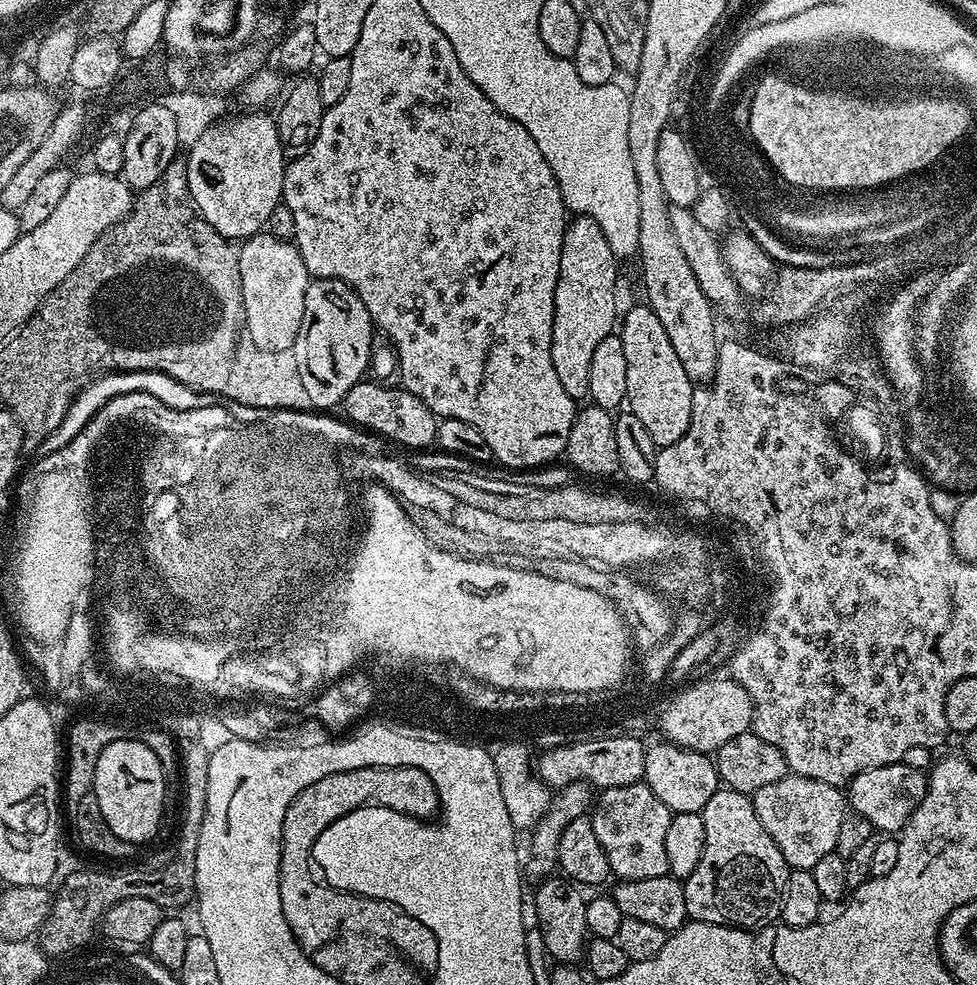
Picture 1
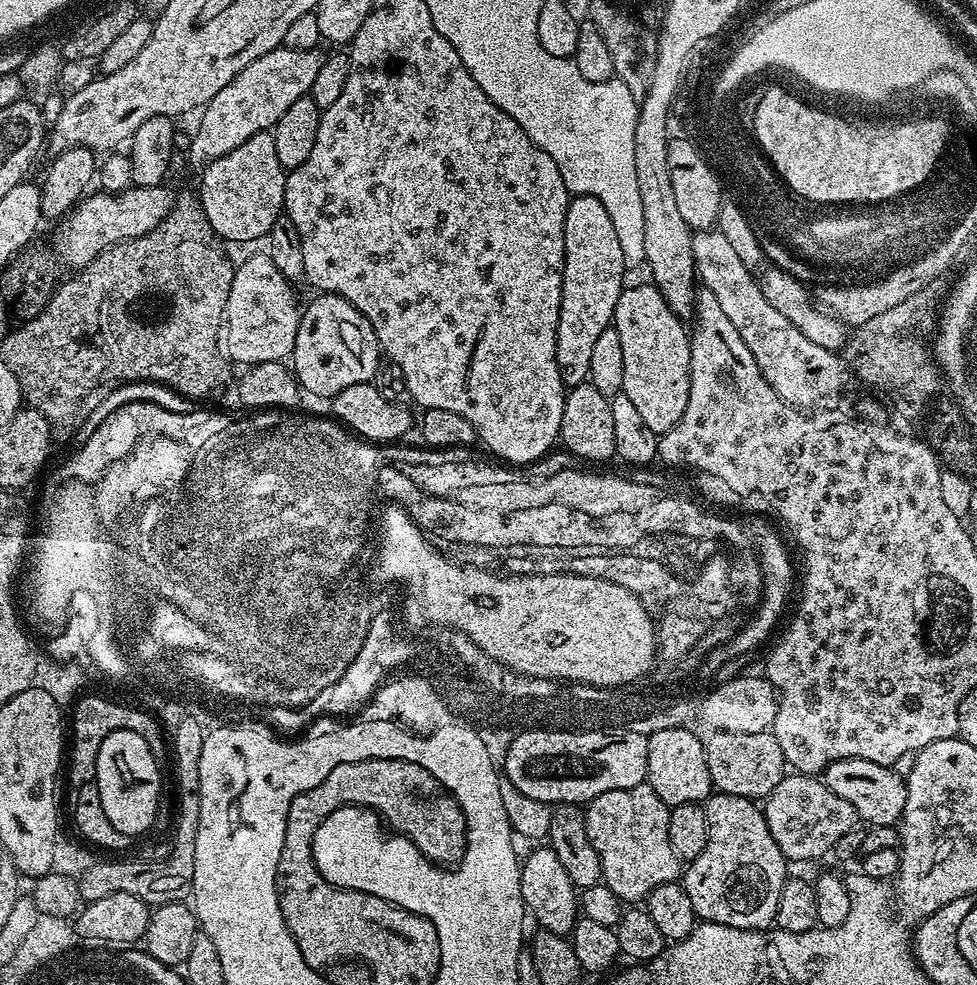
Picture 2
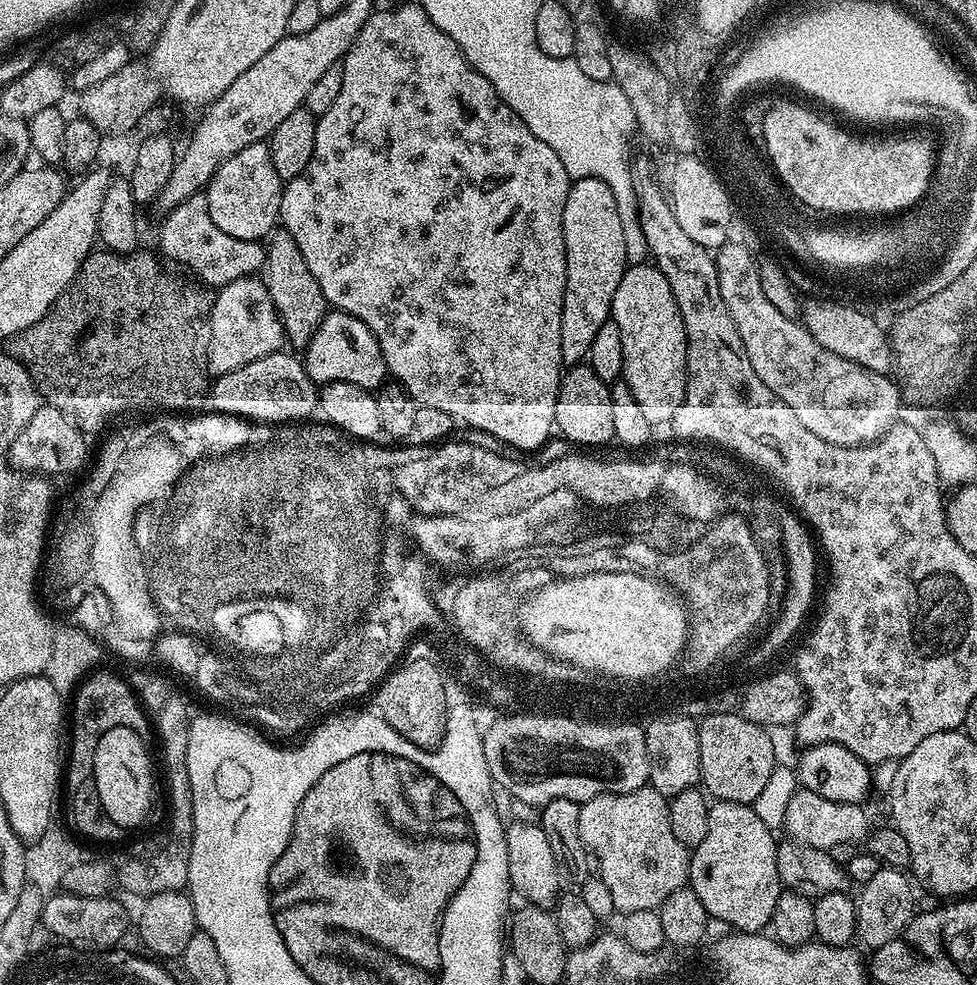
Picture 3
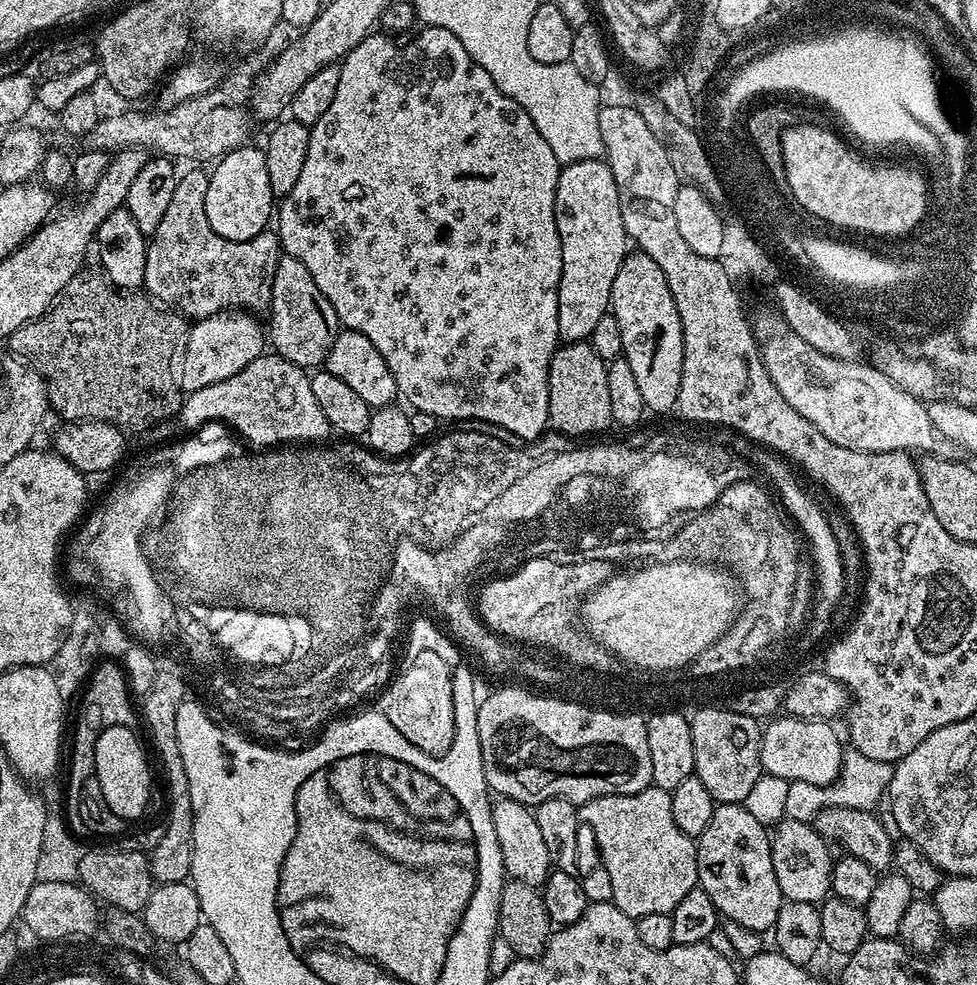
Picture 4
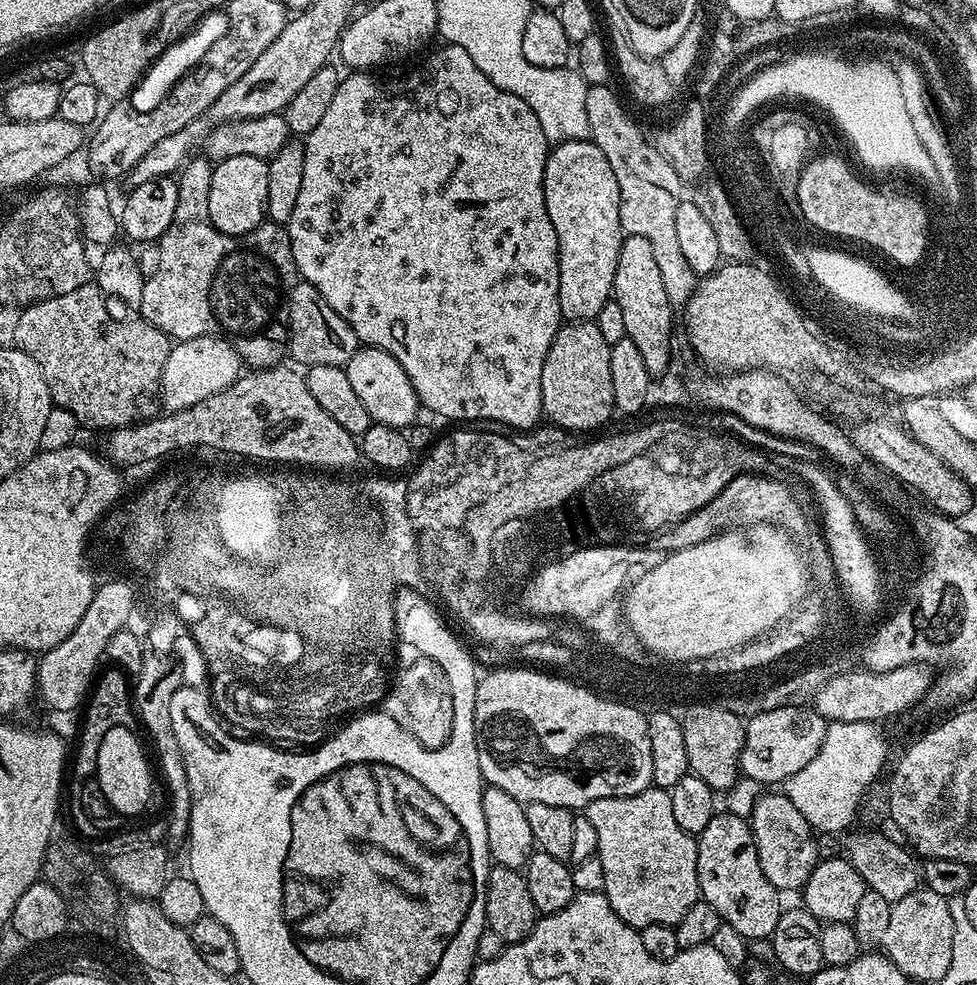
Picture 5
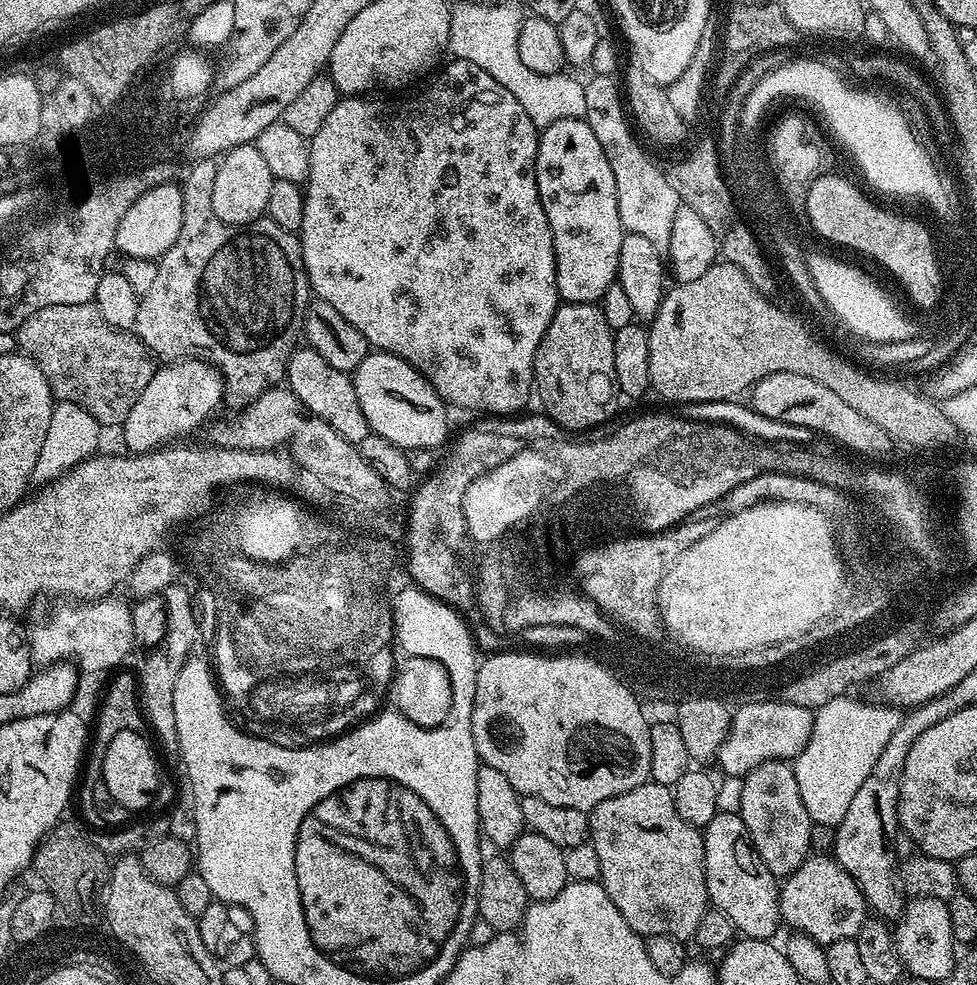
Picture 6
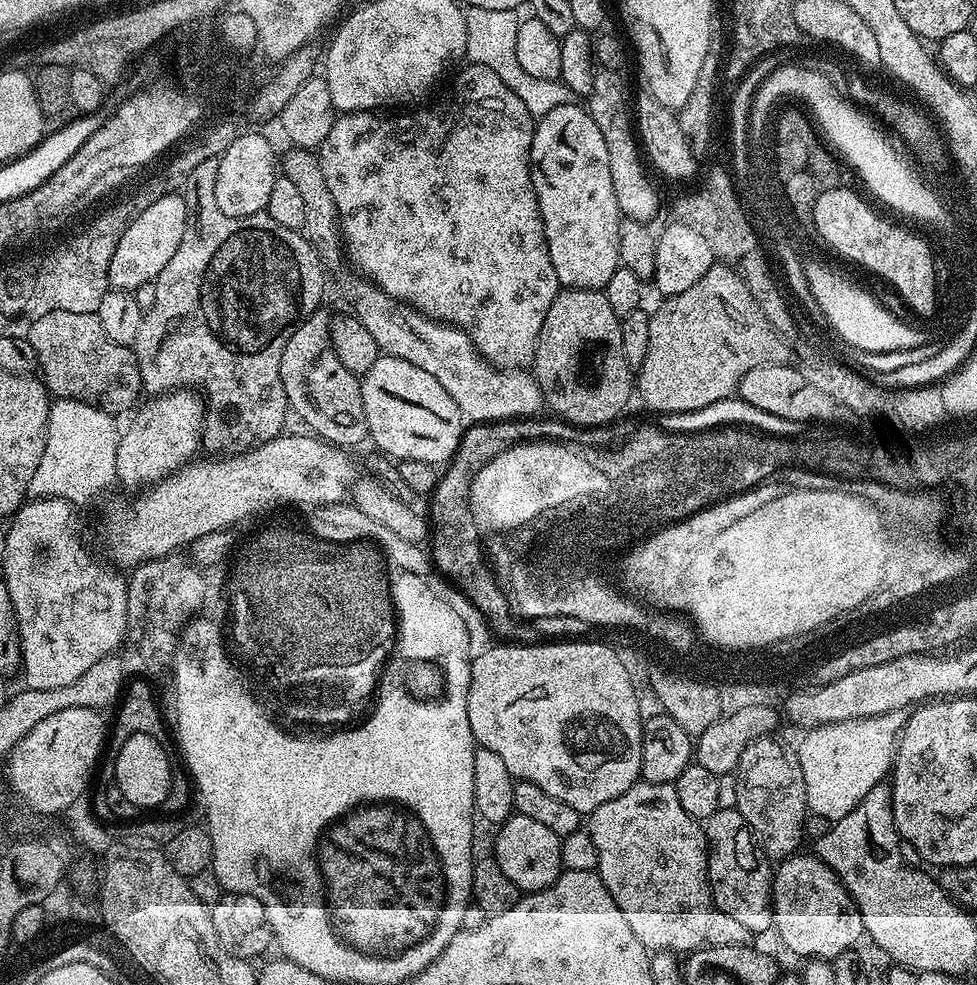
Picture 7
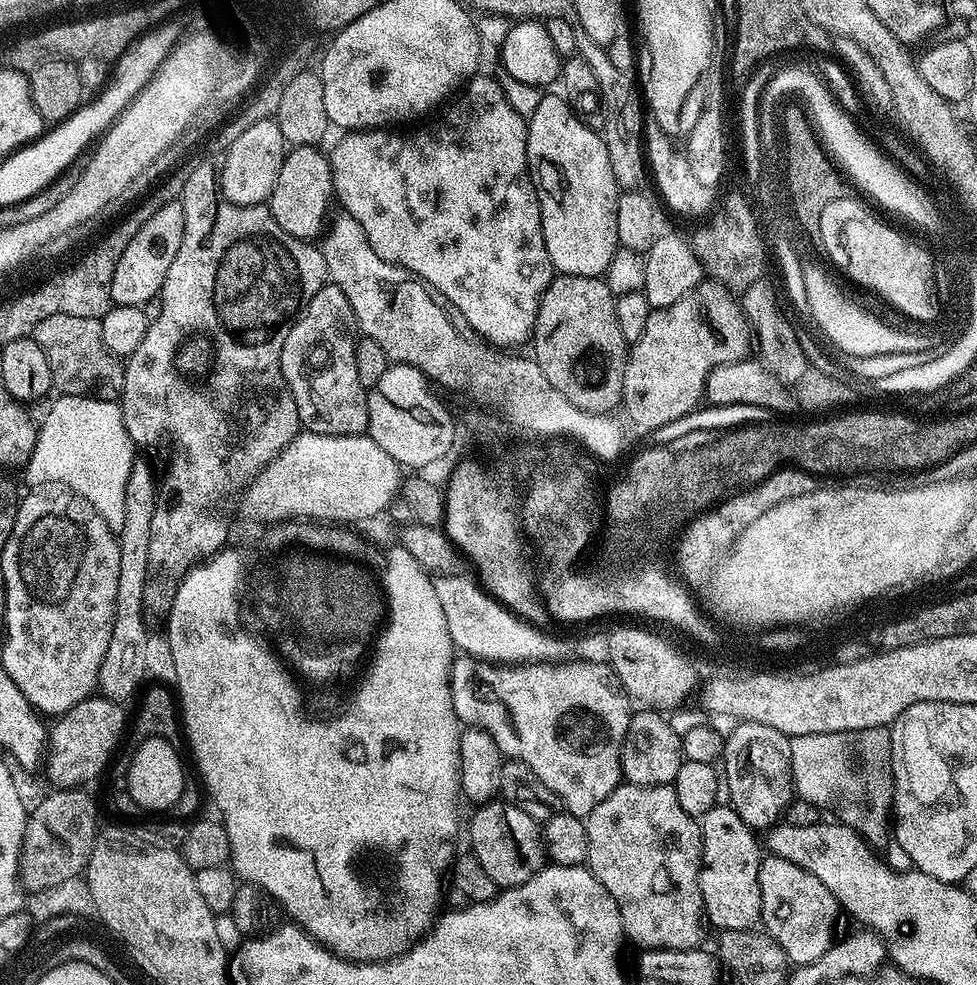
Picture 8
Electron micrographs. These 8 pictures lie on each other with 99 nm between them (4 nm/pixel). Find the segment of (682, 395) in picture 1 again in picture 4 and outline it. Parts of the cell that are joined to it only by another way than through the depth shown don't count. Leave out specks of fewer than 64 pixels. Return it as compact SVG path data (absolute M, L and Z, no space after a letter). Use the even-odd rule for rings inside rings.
M632 250L624 257L618 278L614 278L610 311L618 318L624 347L622 359L630 362L645 409L649 413L673 411L682 386L684 335L678 306L674 306L674 294L666 286L666 274L662 274L650 254Z

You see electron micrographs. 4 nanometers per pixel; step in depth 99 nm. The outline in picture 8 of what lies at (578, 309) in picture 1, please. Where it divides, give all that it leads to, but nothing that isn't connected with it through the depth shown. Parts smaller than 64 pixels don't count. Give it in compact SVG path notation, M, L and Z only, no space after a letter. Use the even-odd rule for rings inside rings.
M541 95L538 110L527 117L528 171L532 173L532 184L536 187L540 213L542 214L542 234L546 242L546 254L550 254L553 269L562 276L599 276L610 266L616 249L620 247L618 238L618 200L622 192L610 170L610 154L604 145L603 135L583 124L581 117L571 108L563 95Z

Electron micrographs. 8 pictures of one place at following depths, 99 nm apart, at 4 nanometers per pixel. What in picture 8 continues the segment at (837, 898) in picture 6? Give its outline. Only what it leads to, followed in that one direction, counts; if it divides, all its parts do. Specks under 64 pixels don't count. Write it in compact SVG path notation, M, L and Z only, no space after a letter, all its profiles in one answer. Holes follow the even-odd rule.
M765 855L760 862L758 884L762 894L760 919L763 931L782 946L793 965L809 964L826 954L834 943L838 905L814 874L776 855Z

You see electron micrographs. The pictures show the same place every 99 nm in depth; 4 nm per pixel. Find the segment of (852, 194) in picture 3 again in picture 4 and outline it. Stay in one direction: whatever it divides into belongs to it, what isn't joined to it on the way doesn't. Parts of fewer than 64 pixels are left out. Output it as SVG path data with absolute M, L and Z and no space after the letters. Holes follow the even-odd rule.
M796 124L792 128L786 128L781 138L785 177L794 198L815 216L817 221L825 225L837 224L840 228L853 228L856 232L869 232L872 236L915 233L921 227L920 217L923 217L926 211L926 204L922 200L924 188L920 184L920 170L915 167L907 168L904 164L871 164L870 161L855 156L830 129L819 128L817 124Z

